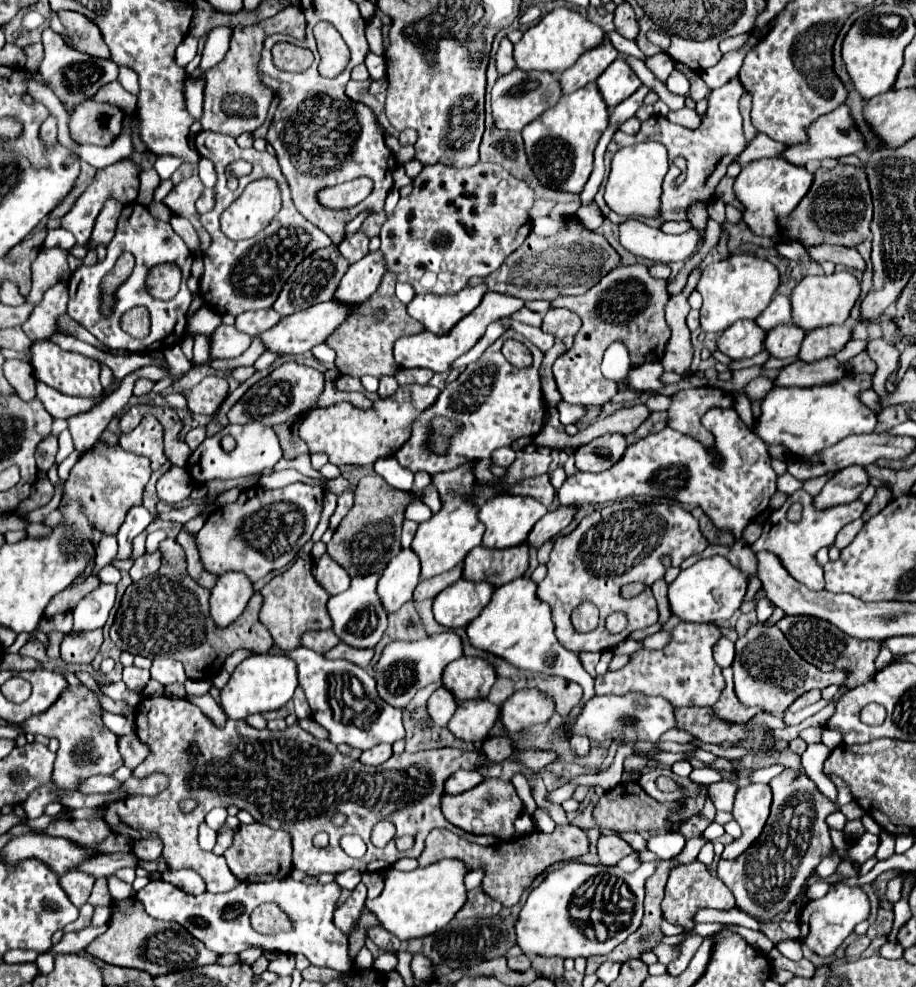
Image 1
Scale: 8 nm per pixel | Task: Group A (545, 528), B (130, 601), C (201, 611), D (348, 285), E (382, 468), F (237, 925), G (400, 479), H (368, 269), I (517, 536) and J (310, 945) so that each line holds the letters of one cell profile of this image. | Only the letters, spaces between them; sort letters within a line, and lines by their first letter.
A
B C
D H
E G
F J
I

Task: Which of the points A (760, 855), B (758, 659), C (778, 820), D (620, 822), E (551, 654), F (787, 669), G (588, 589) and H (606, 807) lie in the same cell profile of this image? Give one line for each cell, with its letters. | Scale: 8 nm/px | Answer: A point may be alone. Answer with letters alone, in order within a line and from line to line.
A C
B F
D H
E
G

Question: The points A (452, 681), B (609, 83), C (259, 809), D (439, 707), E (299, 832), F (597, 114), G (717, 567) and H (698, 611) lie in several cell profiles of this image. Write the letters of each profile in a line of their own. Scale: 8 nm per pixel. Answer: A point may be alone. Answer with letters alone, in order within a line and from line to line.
A
B
C E
D
F
G H

